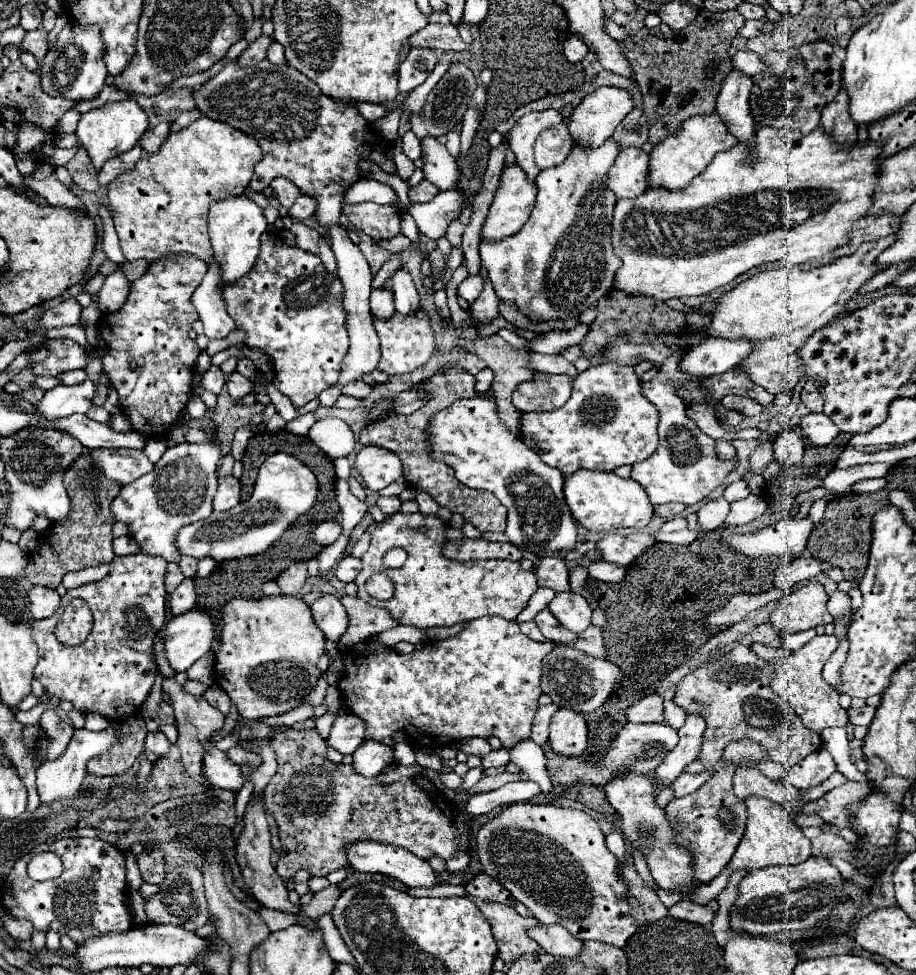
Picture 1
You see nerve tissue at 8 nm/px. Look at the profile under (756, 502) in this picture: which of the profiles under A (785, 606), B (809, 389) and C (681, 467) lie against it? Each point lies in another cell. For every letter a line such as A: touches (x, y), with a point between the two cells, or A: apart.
A: apart
B: apart
C: apart

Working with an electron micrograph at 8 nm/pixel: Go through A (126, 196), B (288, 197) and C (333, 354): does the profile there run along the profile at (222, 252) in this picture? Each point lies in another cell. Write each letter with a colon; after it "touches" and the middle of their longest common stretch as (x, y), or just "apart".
A: touches (207, 219)
B: apart
C: touches (253, 263)

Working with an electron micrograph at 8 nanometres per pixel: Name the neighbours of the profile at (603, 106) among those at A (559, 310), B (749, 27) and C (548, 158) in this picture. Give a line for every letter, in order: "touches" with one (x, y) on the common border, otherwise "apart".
A: touches (591, 148)
B: apart
C: touches (568, 133)

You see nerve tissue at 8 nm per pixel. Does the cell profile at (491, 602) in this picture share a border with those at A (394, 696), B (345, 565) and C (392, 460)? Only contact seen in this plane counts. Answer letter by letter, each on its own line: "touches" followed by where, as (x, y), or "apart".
A: touches (491, 615)
B: touches (360, 570)
C: apart

